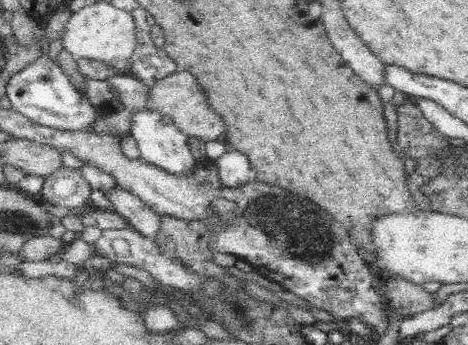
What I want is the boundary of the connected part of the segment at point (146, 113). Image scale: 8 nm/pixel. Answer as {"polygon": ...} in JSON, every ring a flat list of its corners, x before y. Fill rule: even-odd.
{"polygon":[[146,106,137,109,129,122,128,134,135,138,141,159,172,173,187,173,193,170,197,160,190,149,188,136,173,123,173,120,167,118,161,111]]}

